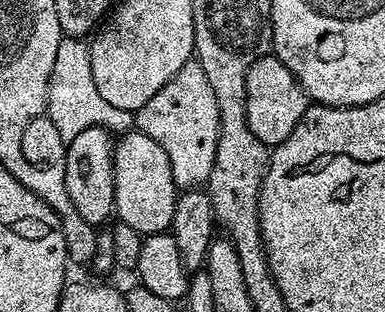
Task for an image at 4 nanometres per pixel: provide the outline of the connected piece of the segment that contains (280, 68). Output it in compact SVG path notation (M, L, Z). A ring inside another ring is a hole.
M267 55L256 59L248 67L248 79L246 80L246 114L248 115L248 127L252 127L252 135L260 139L268 147L284 143L288 135L292 135L292 127L300 123L304 115L308 98L300 87L298 80L284 67L282 60L273 55Z

